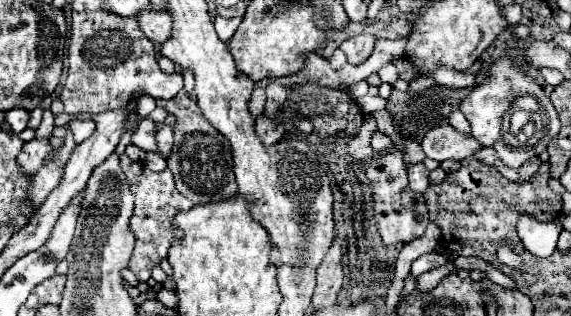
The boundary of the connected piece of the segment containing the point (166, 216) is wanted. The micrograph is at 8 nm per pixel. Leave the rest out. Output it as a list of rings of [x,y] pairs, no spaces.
[[[126,154],[120,156],[120,162],[122,162],[122,170],[126,174],[126,182],[130,186],[130,190],[134,192],[134,198],[136,198],[136,204],[134,204],[134,214],[130,218],[130,228],[136,236],[136,246],[134,246],[134,252],[132,252],[132,260],[130,260],[130,270],[138,276],[140,282],[146,282],[150,280],[150,274],[152,274],[152,268],[158,266],[166,254],[168,254],[168,248],[170,248],[170,242],[172,242],[172,226],[170,226],[170,218],[178,212],[178,210],[186,210],[186,208],[192,208],[194,204],[184,198],[178,190],[176,190],[176,184],[174,184],[174,178],[172,178],[172,172],[170,170],[164,170],[164,172],[152,172],[150,168],[146,168],[142,162],[134,162],[130,160]]]

